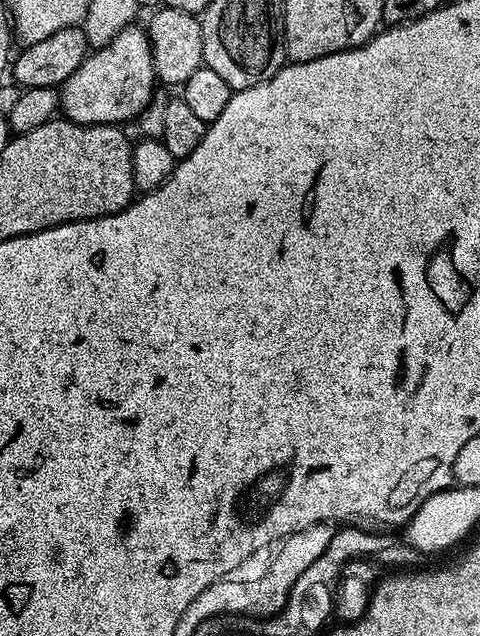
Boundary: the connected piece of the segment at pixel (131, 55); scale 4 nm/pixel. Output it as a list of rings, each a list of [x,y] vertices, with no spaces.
[[[129,26],[124,28],[113,40],[103,48],[97,48],[85,58],[82,66],[70,74],[70,78],[59,89],[60,107],[63,115],[79,124],[114,124],[127,125],[135,121],[148,108],[153,93],[158,88],[152,47],[148,41],[148,33],[143,27]]]

